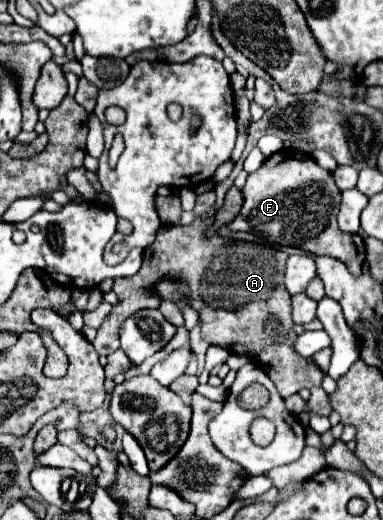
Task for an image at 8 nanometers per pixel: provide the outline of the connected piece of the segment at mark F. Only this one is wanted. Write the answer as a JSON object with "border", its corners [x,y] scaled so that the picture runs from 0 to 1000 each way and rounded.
{"border":[[[734,287],[713,294],[666,333],[645,340],[634,363],[640,390],[624,413],[593,433],[603,444],[645,444],[676,456],[723,452],[728,471],[781,475],[817,490],[859,490],[906,510],[916,529],[943,529],[953,502],[953,471],[937,452],[885,444],[880,406],[890,390],[890,367],[875,360],[869,337],[838,325],[812,298]]]}

